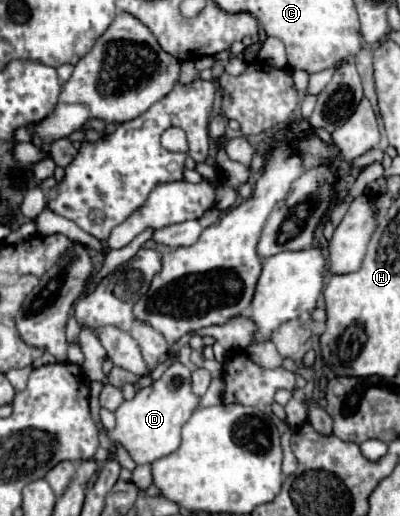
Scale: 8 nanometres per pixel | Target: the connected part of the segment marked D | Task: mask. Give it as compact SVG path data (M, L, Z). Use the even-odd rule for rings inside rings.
M173 362L159 380L139 388L135 398L125 400L119 406L115 412L117 426L109 436L119 440L137 464L151 464L153 460L177 450L181 442L183 422L187 422L193 410L197 410L199 400L201 398L197 398L197 394L191 390L191 370L181 362Z

